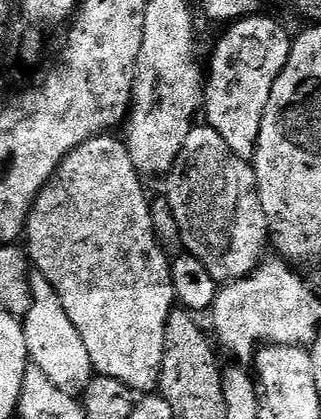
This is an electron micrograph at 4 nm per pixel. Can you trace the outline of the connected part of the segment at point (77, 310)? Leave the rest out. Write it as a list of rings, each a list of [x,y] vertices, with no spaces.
[[[106,133],[86,140],[65,156],[59,170],[32,204],[26,224],[25,250],[34,269],[45,275],[57,292],[65,312],[69,312],[69,320],[73,320],[73,328],[81,332],[92,371],[121,380],[121,384],[133,391],[151,392],[159,385],[161,360],[165,356],[165,328],[177,306],[171,262],[153,232],[152,199],[147,198],[144,179],[135,169],[126,141],[113,137]]]

